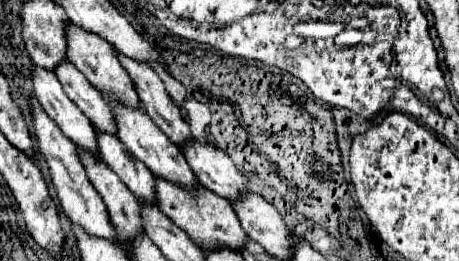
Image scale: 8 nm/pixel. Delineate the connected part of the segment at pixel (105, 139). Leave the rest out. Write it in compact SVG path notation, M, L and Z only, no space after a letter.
M95 126L95 138L99 144L99 154L101 160L115 170L115 174L127 184L127 188L135 194L137 200L147 200L151 204L155 202L155 188L153 188L153 174L151 170L147 170L147 166L143 166L143 162L139 162L135 156L127 154L127 148L119 142L117 136L111 136L107 132L99 132Z

